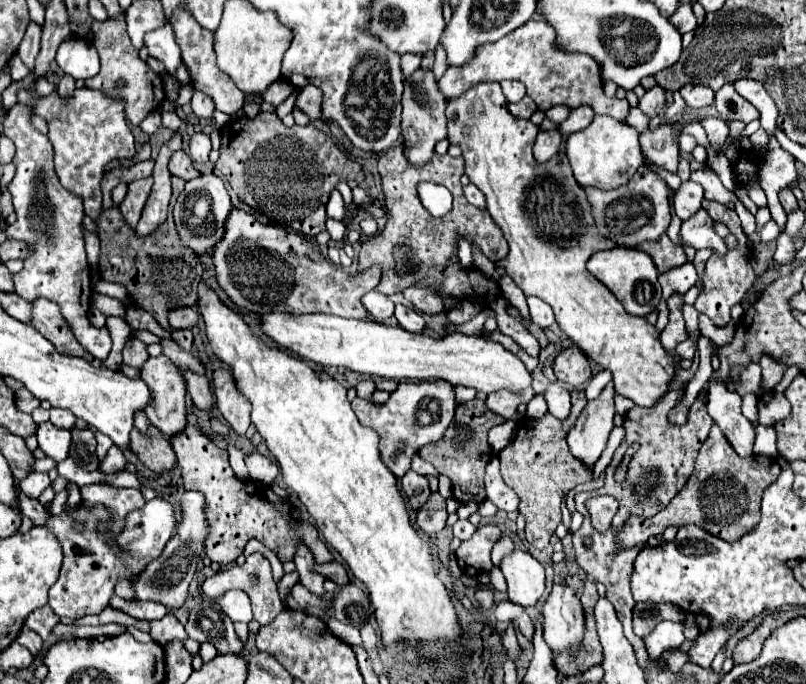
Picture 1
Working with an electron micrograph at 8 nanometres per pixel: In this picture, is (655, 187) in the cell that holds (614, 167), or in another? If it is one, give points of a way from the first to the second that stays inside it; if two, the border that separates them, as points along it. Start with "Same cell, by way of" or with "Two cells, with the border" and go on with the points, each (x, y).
Two cells, with the border (596, 188), (610, 190), (627, 185), (628, 181), (632, 179), (633, 174), (638, 170), (638, 167), (641, 167), (643, 164)

